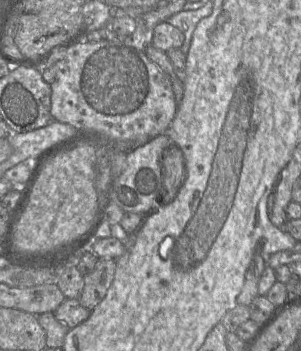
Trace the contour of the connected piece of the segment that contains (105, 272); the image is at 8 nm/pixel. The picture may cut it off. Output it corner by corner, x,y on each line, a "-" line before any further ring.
99,258
93,271
84,276
84,286
79,296
82,306
92,311
105,297
112,284
116,259

